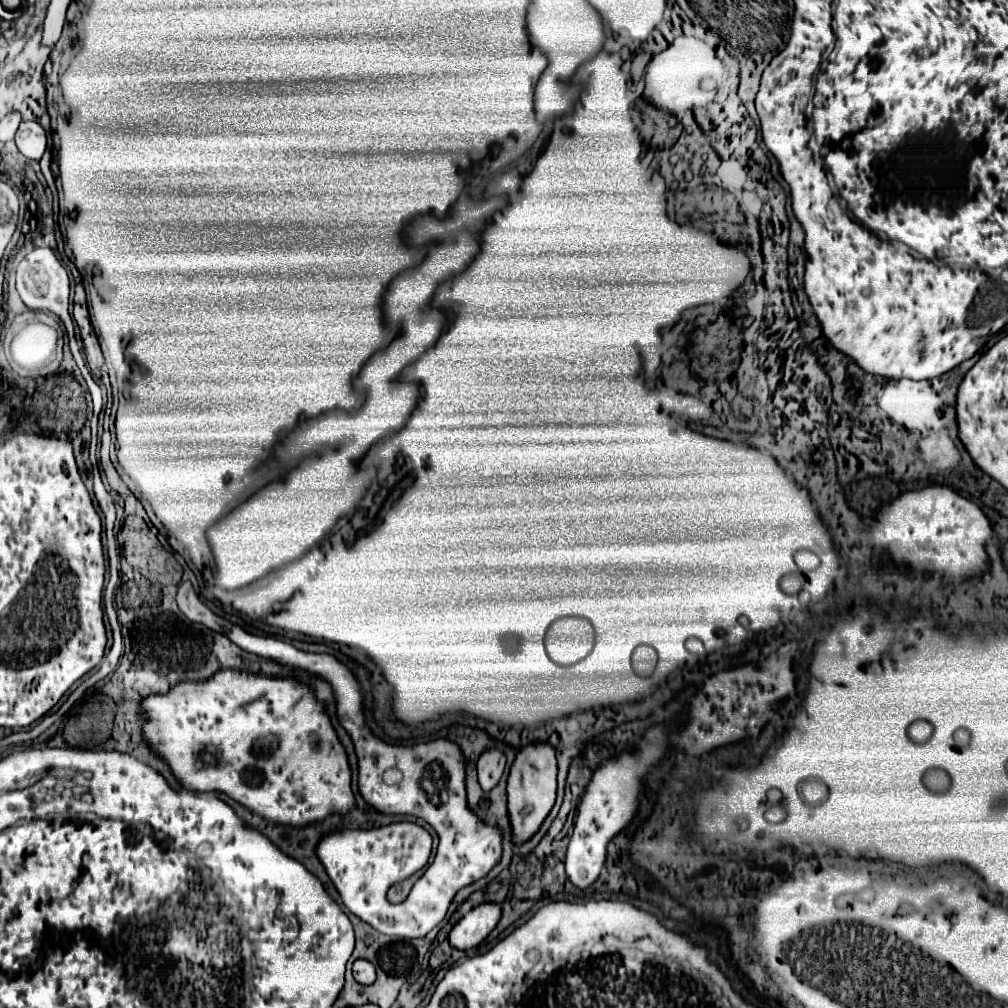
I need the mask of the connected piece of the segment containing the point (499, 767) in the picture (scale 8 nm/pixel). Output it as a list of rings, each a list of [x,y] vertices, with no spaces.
[[[487,750],[481,754],[479,762],[477,762],[477,774],[479,774],[479,784],[485,792],[491,792],[501,774],[505,770],[505,756],[499,750]]]

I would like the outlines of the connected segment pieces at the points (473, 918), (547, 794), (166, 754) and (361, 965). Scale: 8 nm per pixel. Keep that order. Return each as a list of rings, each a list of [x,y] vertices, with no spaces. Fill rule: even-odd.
[[[481,904],[467,912],[451,930],[449,942],[457,950],[469,950],[479,946],[491,930],[497,926],[501,918],[501,906],[499,904]]]
[[[531,744],[519,750],[509,772],[507,794],[509,794],[507,812],[511,822],[511,842],[513,846],[521,846],[537,834],[537,830],[541,828],[541,824],[545,822],[555,804],[557,762],[555,762],[555,752],[549,744]]]
[[[221,670],[217,676],[205,680],[205,682],[199,682],[199,684],[177,684],[171,692],[167,694],[155,694],[155,696],[149,696],[143,700],[143,710],[147,712],[147,724],[145,724],[145,740],[149,742],[151,750],[157,752],[171,768],[171,772],[175,774],[175,778],[185,786],[185,788],[191,788],[191,790],[199,790],[199,792],[205,792],[205,790],[221,790],[225,792],[227,796],[231,796],[233,800],[241,802],[243,806],[247,806],[249,810],[257,812],[259,816],[265,816],[265,818],[271,818],[275,822],[283,822],[283,824],[291,824],[291,826],[305,826],[313,820],[319,820],[319,818],[325,818],[327,814],[331,812],[337,812],[337,814],[345,814],[349,810],[355,808],[355,798],[353,798],[353,792],[351,789],[351,770],[349,770],[349,762],[347,762],[347,756],[345,756],[345,750],[333,730],[333,726],[329,724],[329,716],[325,714],[323,706],[315,700],[315,696],[307,690],[307,686],[295,678],[289,678],[289,680],[275,680],[275,678],[269,678],[265,676],[263,672],[257,672],[257,674],[249,674],[249,672],[235,672],[235,670]],[[221,676],[227,680],[225,688],[221,686]],[[211,746],[217,746],[217,756],[213,756],[211,750],[207,750]]]
[[[355,960],[355,964],[353,964],[353,976],[355,976],[355,980],[359,984],[369,986],[369,984],[375,982],[375,968],[369,966],[367,960]]]

